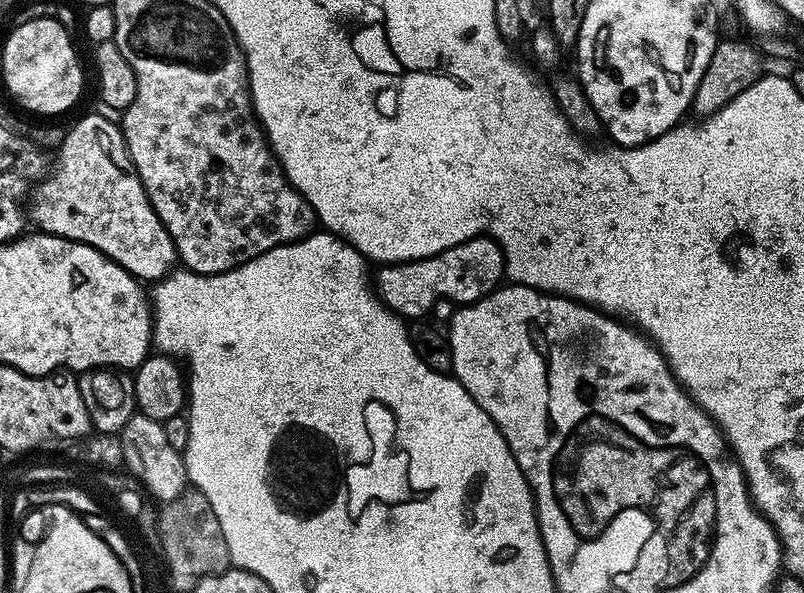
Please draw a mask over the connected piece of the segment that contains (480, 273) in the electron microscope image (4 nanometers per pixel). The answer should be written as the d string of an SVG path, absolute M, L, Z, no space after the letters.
M475 236L473 240L450 246L450 250L442 250L442 254L405 264L390 264L379 271L375 273L374 284L380 299L404 318L427 317L438 298L450 298L457 306L473 304L488 293L495 292L505 279L504 255L496 241L488 236Z

